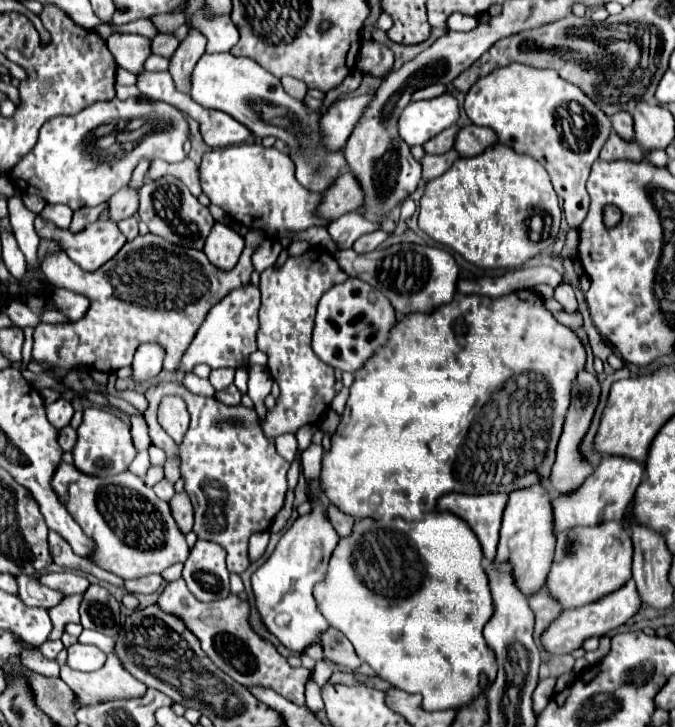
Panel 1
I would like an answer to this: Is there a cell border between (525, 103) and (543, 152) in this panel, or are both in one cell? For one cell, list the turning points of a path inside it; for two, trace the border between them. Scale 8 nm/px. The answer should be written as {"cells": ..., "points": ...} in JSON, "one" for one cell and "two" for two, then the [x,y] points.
{"cells":"one","points":[[539,126]]}

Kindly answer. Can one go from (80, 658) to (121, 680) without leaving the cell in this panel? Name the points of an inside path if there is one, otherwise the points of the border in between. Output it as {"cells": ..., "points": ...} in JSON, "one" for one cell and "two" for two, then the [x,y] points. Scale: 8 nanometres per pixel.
{"cells":"two","points":[[67,649],[68,658],[66,658],[66,664],[72,670],[79,670],[80,672],[99,670],[106,663],[107,655]]}

